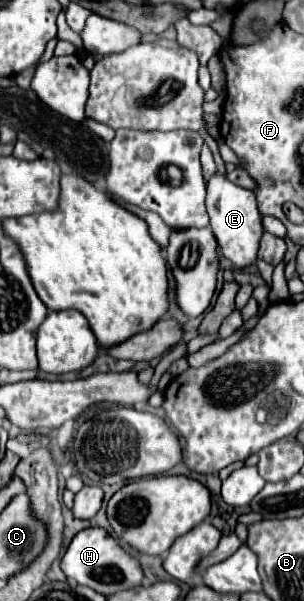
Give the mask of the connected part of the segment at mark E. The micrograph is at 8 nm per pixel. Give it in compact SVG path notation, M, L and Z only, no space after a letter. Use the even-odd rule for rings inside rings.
M218 171L208 179L206 189L208 189L206 207L208 207L208 215L210 215L210 227L212 227L212 233L218 241L220 251L238 269L252 265L256 261L258 241L264 231L262 229L262 215L256 207L256 195L244 187L238 187L236 183L232 183L226 175L222 175Z

